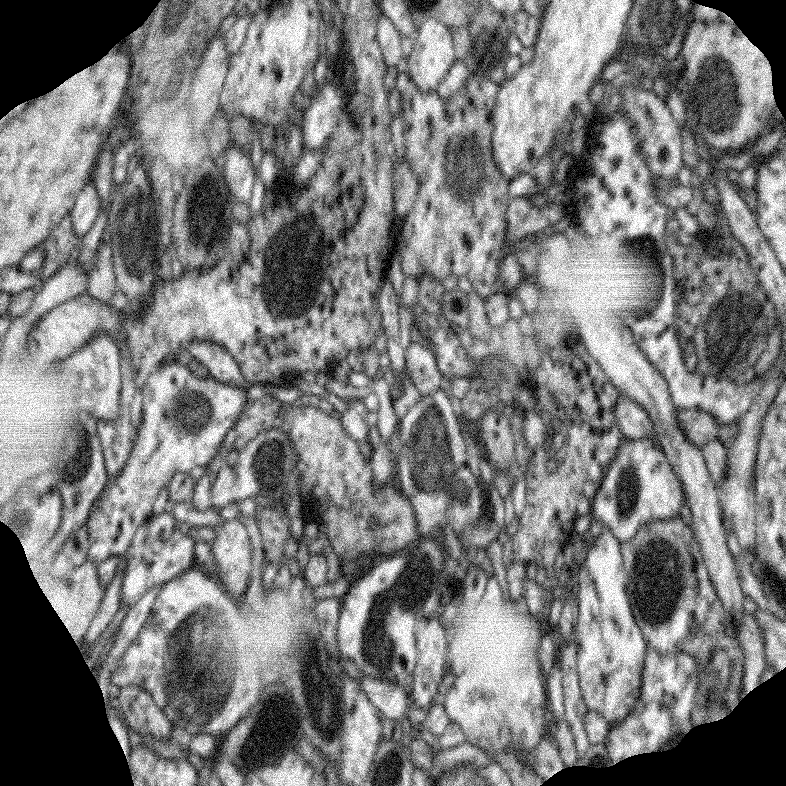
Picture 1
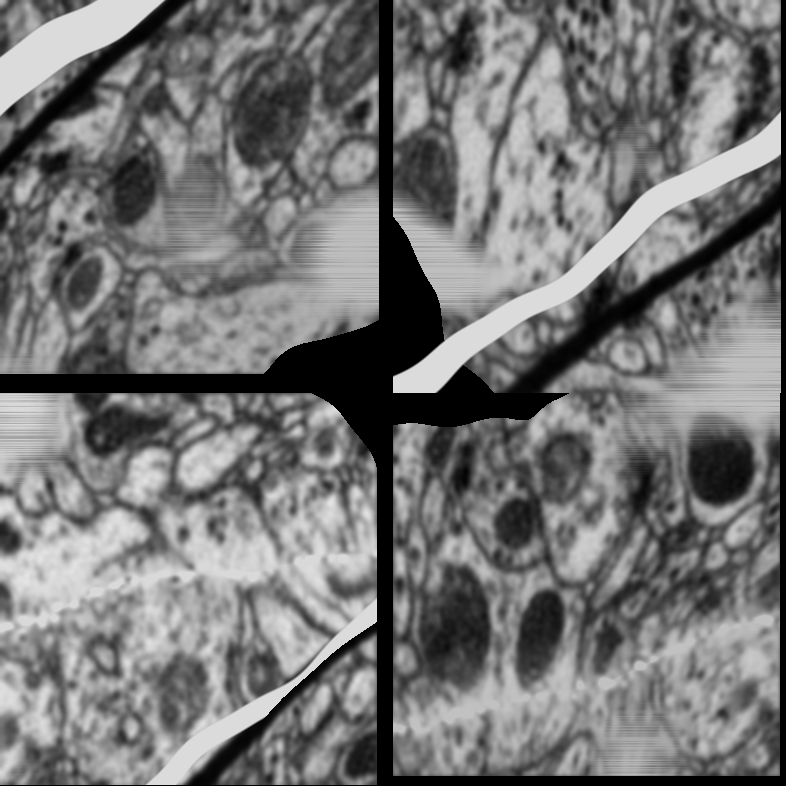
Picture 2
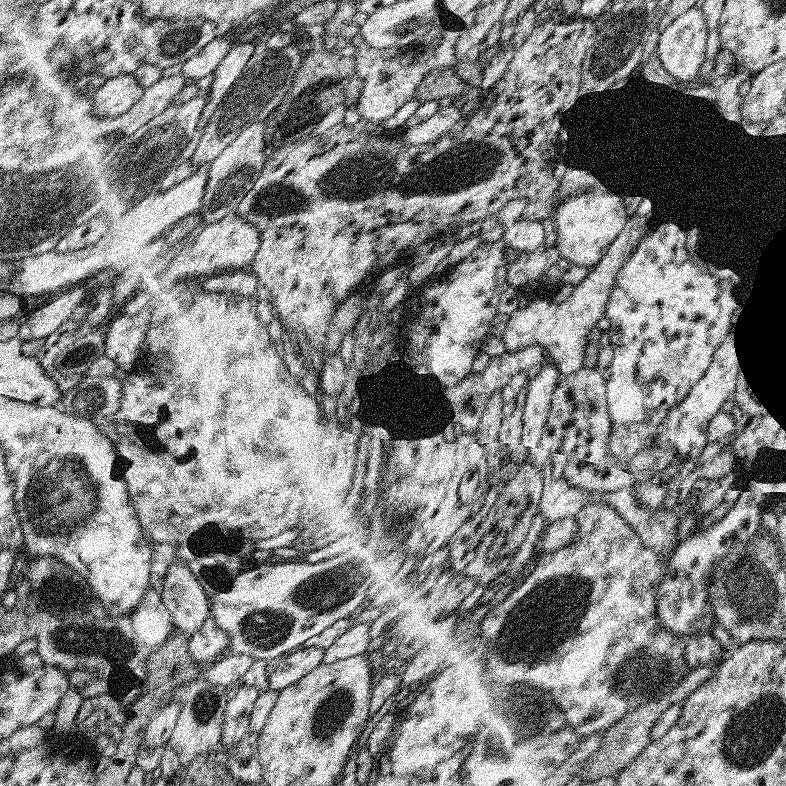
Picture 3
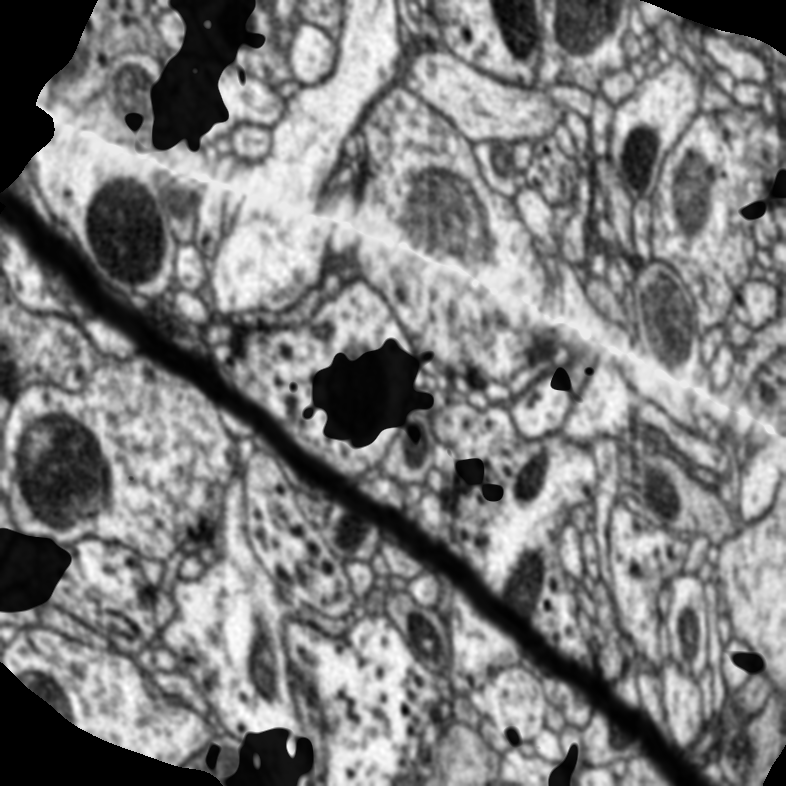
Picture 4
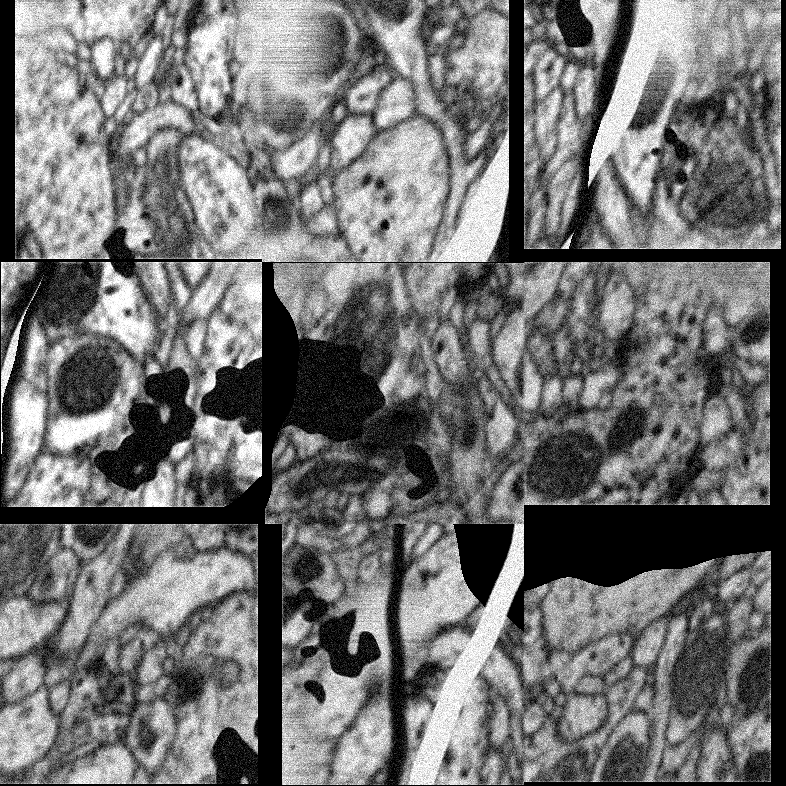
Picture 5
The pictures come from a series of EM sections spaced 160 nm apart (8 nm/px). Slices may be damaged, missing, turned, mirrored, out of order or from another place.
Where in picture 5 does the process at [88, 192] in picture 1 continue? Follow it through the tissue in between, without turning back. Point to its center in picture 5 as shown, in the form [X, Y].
[646, 651]

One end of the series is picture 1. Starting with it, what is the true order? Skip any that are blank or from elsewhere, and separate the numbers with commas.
1, 5, 3, 2, 4

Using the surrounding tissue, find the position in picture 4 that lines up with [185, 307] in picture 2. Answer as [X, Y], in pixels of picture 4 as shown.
[756, 536]

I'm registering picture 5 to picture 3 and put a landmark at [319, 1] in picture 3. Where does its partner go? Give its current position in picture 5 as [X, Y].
[726, 578]

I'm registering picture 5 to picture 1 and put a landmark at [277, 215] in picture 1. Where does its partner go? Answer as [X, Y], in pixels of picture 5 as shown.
[556, 429]

